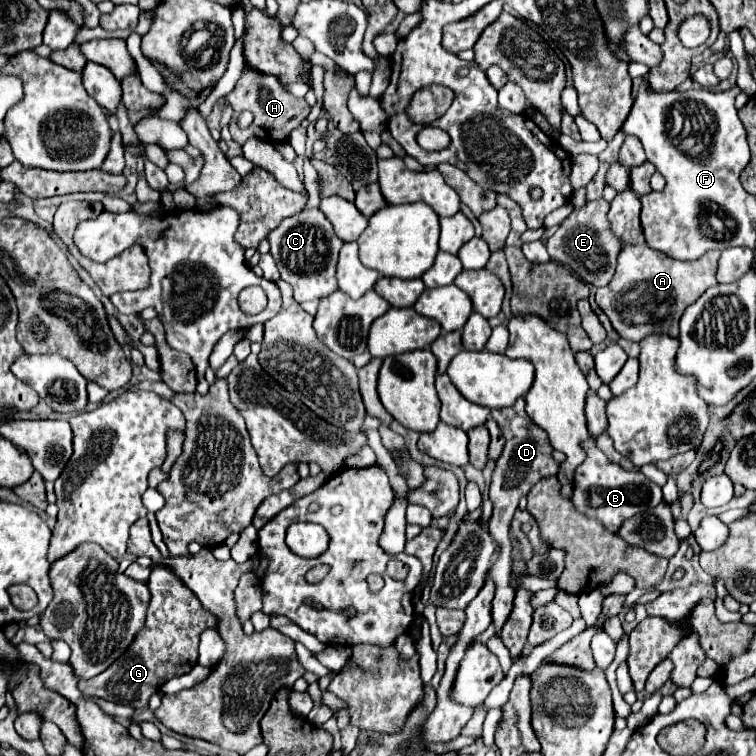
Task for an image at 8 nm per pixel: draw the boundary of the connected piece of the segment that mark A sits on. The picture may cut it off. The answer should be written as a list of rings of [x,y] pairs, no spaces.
[[[648,244],[624,246],[618,254],[618,266],[612,282],[596,290],[596,304],[606,312],[620,338],[640,342],[650,334],[678,336],[678,320],[688,304],[702,292],[716,286],[720,250],[708,250],[692,262],[676,262],[668,254],[652,250]]]

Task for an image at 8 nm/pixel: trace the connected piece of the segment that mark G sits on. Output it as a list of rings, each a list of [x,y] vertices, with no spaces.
[[[154,566],[148,580],[152,600],[148,606],[148,618],[142,632],[130,644],[130,648],[96,678],[80,678],[78,688],[86,696],[98,696],[104,700],[120,702],[132,708],[146,708],[154,692],[174,676],[182,676],[198,662],[198,640],[202,630],[216,628],[216,616],[202,608],[192,590],[188,590],[180,578],[168,568]]]

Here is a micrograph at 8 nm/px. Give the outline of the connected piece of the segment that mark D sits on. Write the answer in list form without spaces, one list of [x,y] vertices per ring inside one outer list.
[[[518,398],[514,406],[508,408],[494,408],[492,410],[492,418],[498,422],[504,438],[506,438],[506,446],[502,450],[502,456],[496,462],[494,474],[492,474],[492,484],[490,484],[490,502],[494,506],[492,510],[492,518],[490,518],[490,534],[498,544],[498,554],[492,562],[490,568],[490,576],[496,582],[496,598],[492,600],[492,624],[496,628],[496,636],[500,636],[500,626],[504,626],[504,622],[508,622],[508,614],[512,612],[512,594],[516,594],[510,588],[510,568],[512,568],[512,544],[508,538],[508,530],[510,530],[510,520],[518,508],[518,502],[522,496],[526,496],[530,492],[530,488],[540,482],[542,478],[548,476],[556,476],[558,474],[558,462],[552,458],[552,444],[546,436],[546,432],[536,426],[526,410],[524,410],[524,398]]]

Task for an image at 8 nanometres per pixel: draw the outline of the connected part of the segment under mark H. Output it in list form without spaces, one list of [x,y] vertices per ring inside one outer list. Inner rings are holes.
[[[244,64],[242,68],[242,74],[240,74],[240,80],[236,82],[234,90],[230,94],[224,96],[226,102],[232,106],[234,114],[238,114],[240,110],[250,110],[254,114],[254,122],[246,128],[246,130],[238,130],[234,124],[230,128],[230,134],[232,138],[238,142],[238,144],[244,144],[248,138],[260,138],[260,140],[266,140],[270,144],[278,144],[278,142],[284,142],[290,134],[290,130],[298,128],[300,122],[308,116],[310,112],[310,106],[306,104],[306,100],[298,100],[296,96],[292,96],[280,82],[276,76],[270,76],[270,74],[260,74],[258,70],[250,70],[248,64]]]

